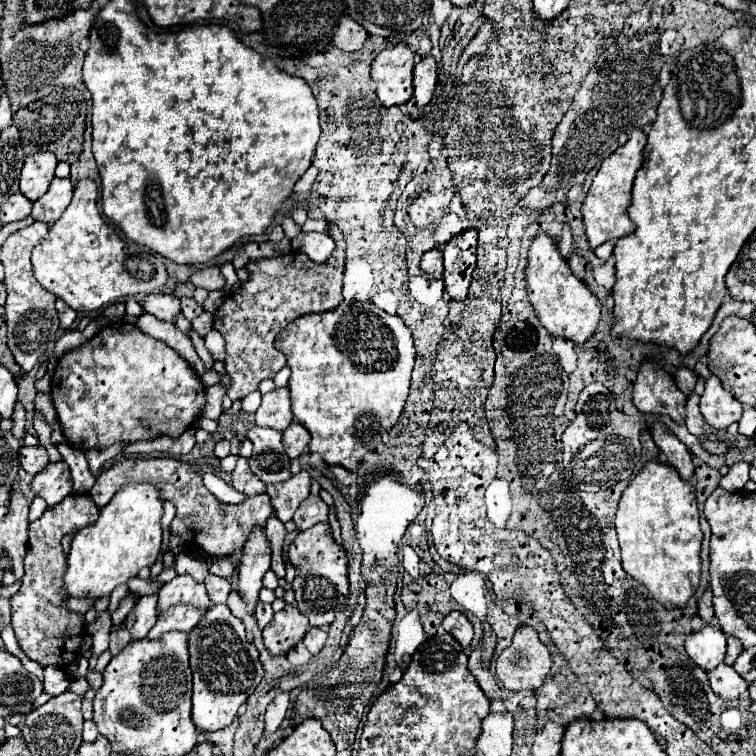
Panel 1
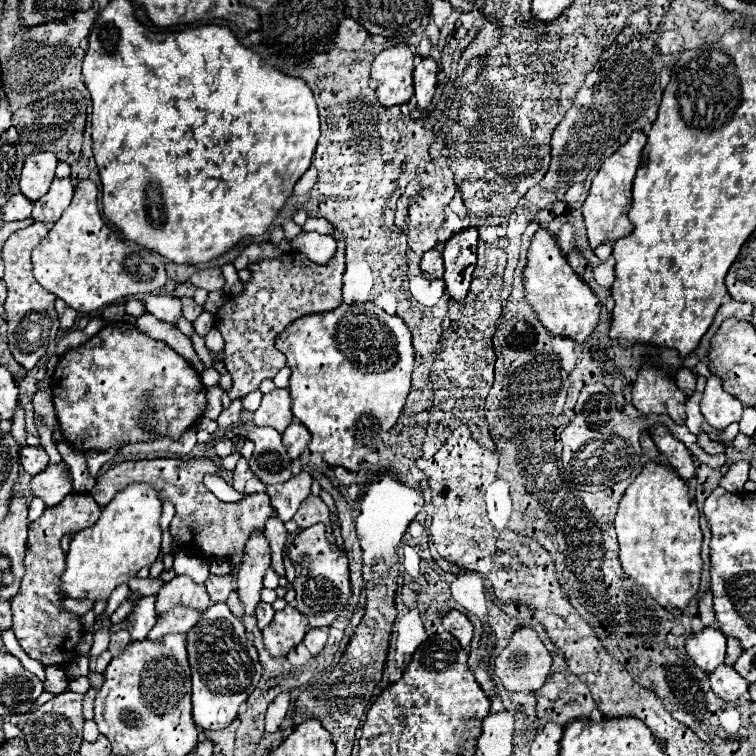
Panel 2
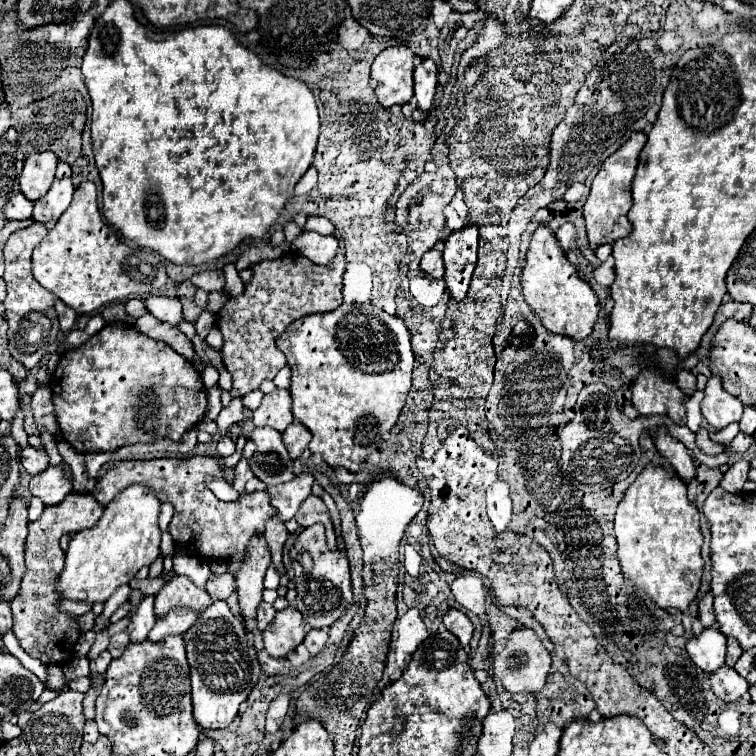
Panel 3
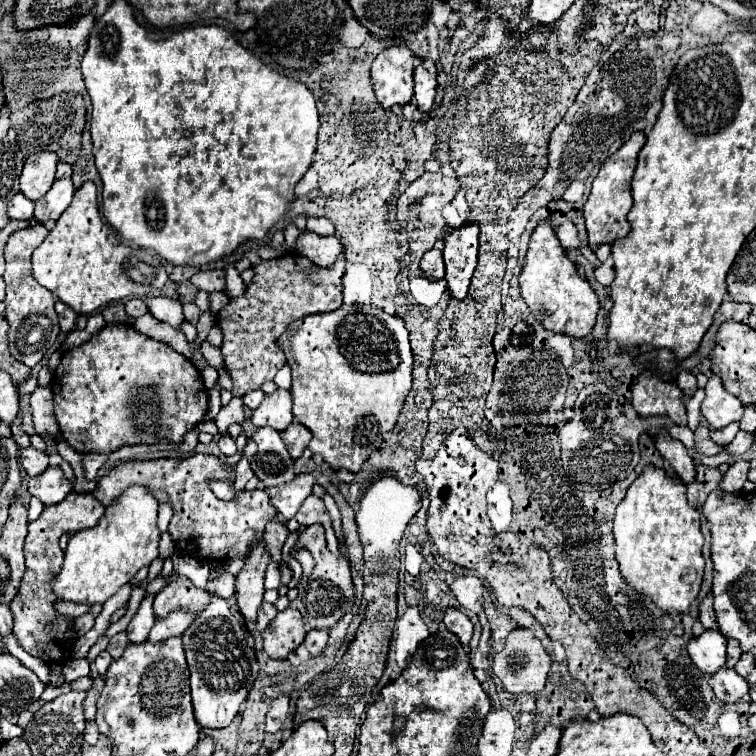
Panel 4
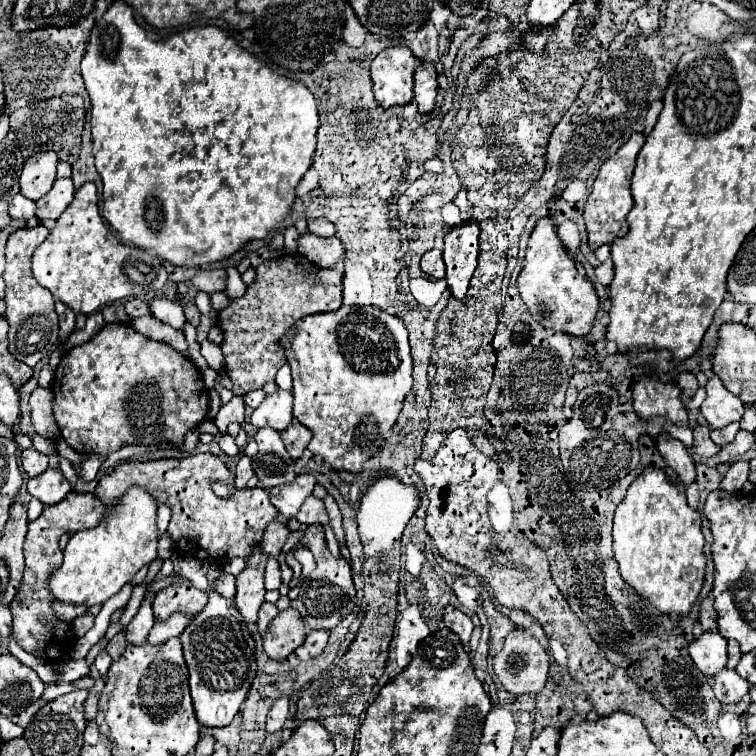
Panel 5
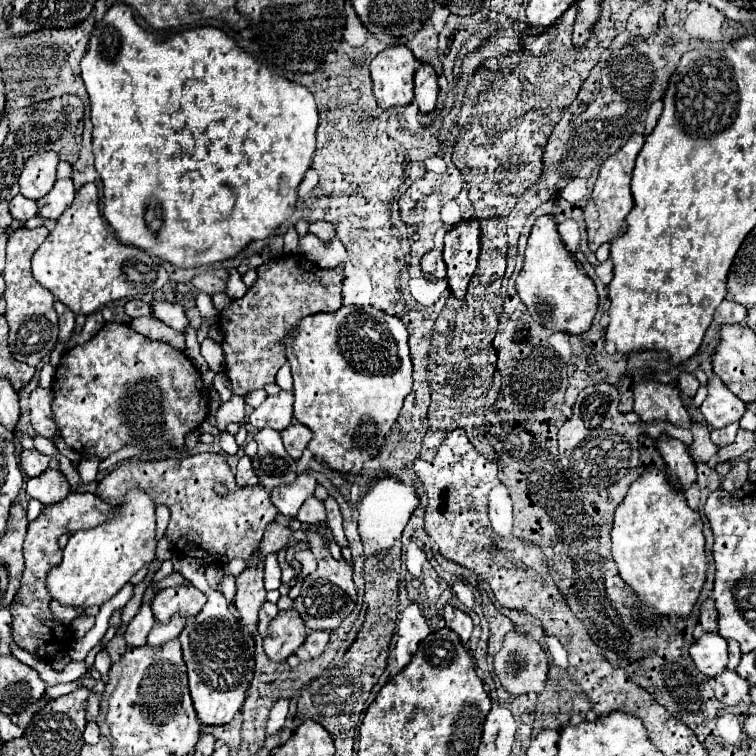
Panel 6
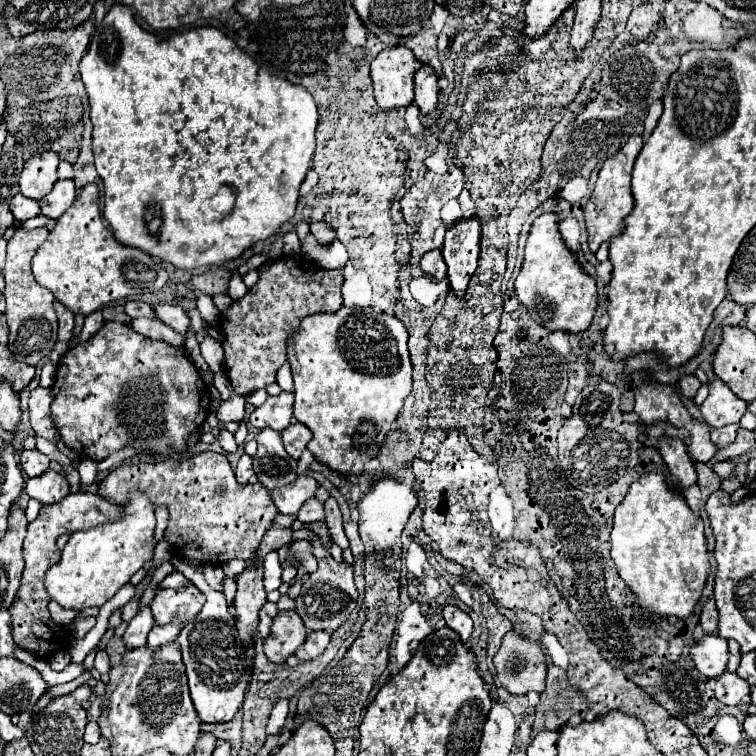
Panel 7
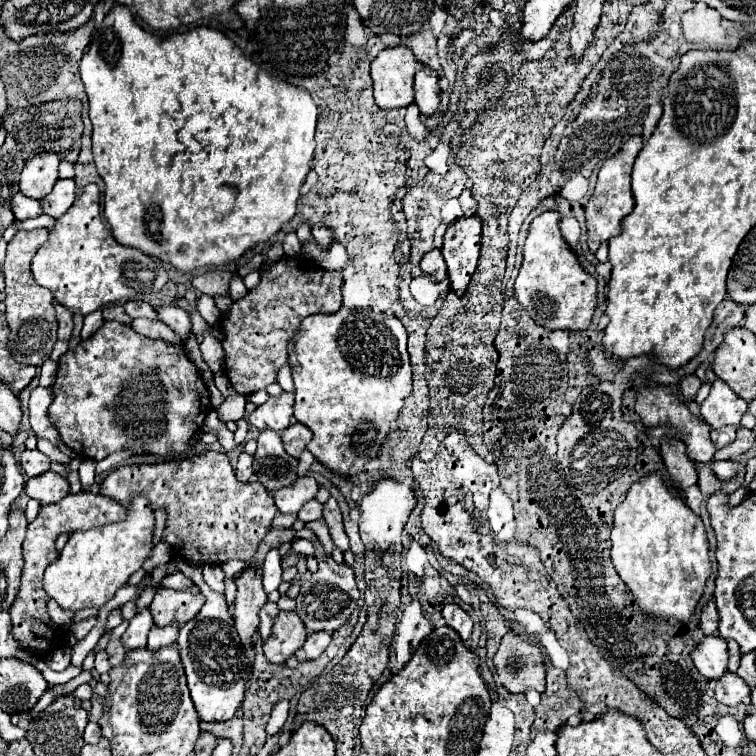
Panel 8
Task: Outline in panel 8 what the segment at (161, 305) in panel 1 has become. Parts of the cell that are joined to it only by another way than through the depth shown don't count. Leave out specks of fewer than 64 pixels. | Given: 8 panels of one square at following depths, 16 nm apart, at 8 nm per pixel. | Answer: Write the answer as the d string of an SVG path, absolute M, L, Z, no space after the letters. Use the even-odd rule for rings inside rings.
M164 304L164 306L156 306L156 314L158 314L158 320L168 324L176 334L180 334L182 338L188 338L192 324L190 324L190 316L186 310L182 310L180 306Z

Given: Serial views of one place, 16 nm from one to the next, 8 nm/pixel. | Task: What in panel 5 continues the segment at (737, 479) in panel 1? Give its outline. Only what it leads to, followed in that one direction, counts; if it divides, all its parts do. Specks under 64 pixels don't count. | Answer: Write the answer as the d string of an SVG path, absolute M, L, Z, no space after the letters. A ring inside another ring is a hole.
M738 460L730 466L728 474L722 478L720 482L720 488L726 490L726 492L740 492L742 490L742 484L748 480L748 470L750 470L750 464L744 462L744 460Z

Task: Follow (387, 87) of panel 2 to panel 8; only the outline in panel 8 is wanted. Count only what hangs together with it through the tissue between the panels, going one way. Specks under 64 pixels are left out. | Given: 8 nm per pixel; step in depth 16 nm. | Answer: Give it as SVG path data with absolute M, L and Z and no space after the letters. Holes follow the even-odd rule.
M406 46L384 48L372 60L374 98L382 110L410 106L414 102L414 74L418 60Z

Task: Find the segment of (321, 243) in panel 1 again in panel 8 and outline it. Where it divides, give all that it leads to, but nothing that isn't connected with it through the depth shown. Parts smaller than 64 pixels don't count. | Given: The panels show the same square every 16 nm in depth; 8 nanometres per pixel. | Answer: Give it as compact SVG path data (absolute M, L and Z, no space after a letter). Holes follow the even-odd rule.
M308 238L306 244L302 244L302 252L308 258L314 258L324 270L344 270L348 262L346 248L340 242L332 242L328 248L320 248L314 238Z

